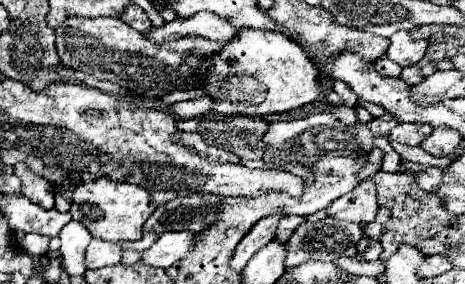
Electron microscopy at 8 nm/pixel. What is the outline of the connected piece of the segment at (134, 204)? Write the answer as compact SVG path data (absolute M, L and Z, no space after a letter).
M108 177L94 179L90 183L78 185L72 193L72 207L80 207L80 223L90 231L92 237L104 241L136 241L142 237L142 225L152 215L150 195L138 185L114 183Z

